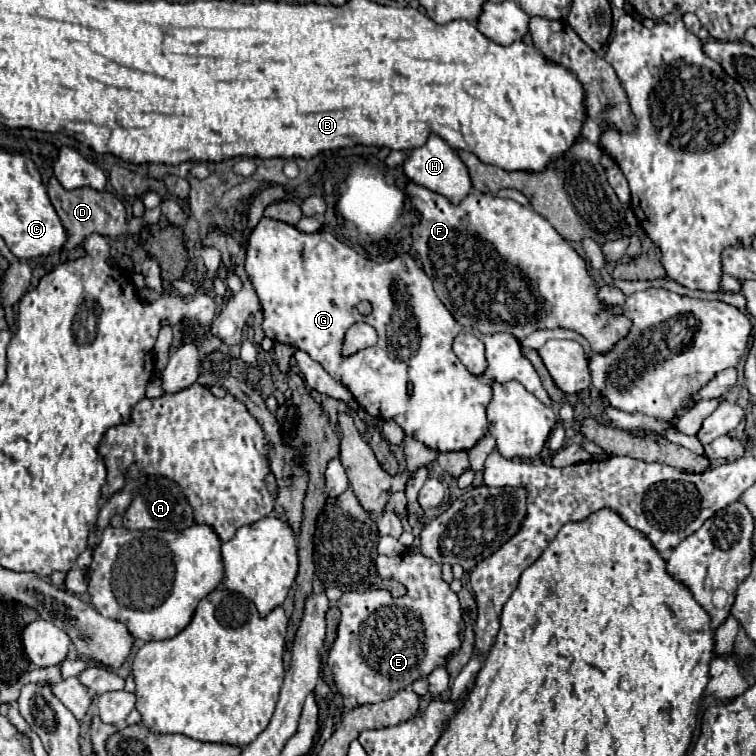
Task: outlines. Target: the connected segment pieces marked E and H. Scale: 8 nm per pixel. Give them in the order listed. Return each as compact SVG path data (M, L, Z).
M402 553L396 557L378 555L376 573L380 579L394 579L406 585L406 597L392 597L390 591L366 589L366 591L346 591L336 607L342 617L338 623L336 639L328 653L328 667L334 673L334 683L342 697L354 697L362 703L378 703L392 697L398 689L406 689L418 677L428 677L432 669L444 665L450 653L460 649L460 631L462 631L462 611L456 593L442 581L440 565L420 553Z
M430 135L426 145L420 149L412 149L408 153L408 159L404 163L404 173L418 185L440 193L442 197L446 197L452 205L458 205L470 191L472 191L472 179L470 173L466 169L466 165L462 163L462 159L456 155L456 151L438 135Z

